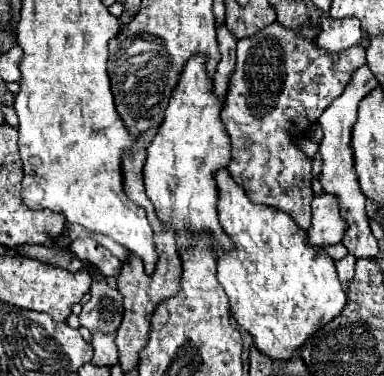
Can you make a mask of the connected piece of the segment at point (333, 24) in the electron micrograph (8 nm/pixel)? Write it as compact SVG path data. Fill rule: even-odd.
M326 18L320 24L320 34L316 38L316 44L320 48L326 48L326 52L344 52L352 46L362 42L362 30L358 26L358 18L344 18L344 20L332 20Z

